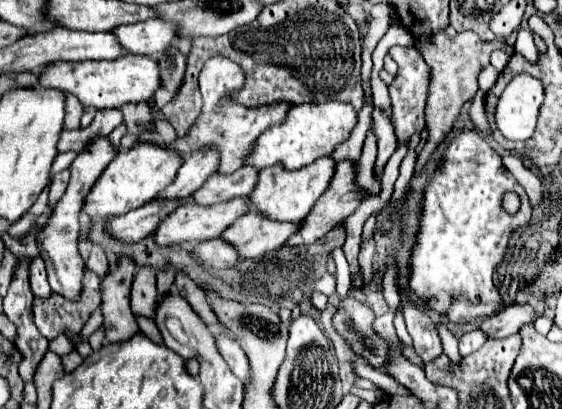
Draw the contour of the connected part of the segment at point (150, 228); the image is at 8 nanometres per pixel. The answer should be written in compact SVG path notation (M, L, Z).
M152 199L126 215L110 219L108 233L112 237L118 237L128 243L140 241L140 239L152 235L158 229L158 225L170 215L170 211L174 211L176 207L180 207L184 203L186 203L186 199L166 199L166 201Z

